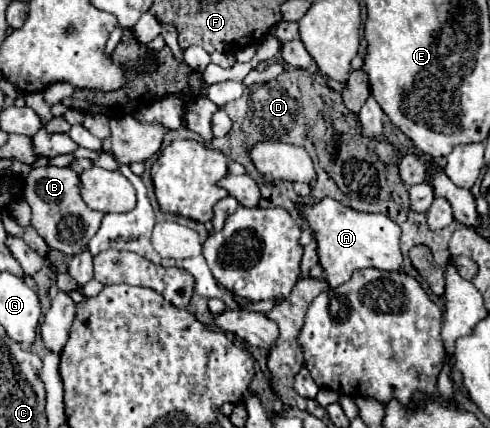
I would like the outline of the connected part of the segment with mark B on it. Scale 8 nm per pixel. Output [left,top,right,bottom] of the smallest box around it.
[24,165,104,255]

